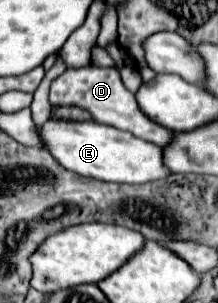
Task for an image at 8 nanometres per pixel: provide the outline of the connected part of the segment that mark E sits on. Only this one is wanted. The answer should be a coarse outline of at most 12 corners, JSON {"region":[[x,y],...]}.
{"region":[[98,122],[36,126],[60,166],[104,182],[166,178],[162,148]]}

